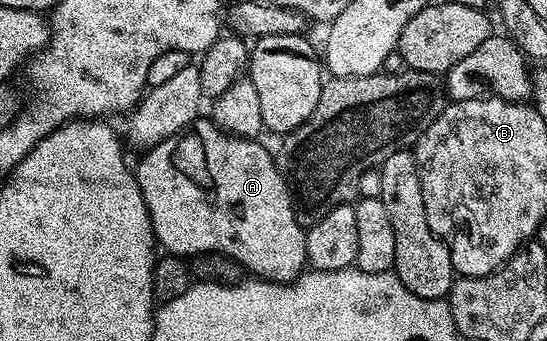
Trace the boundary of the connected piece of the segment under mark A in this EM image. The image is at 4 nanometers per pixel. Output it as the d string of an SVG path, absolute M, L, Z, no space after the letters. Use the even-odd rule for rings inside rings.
M200 119L198 123L194 125L193 130L187 130L182 133L182 143L179 144L179 152L177 152L175 159L167 164L167 168L161 170L161 174L159 174L161 180L159 180L159 182L140 182L140 184L163 184L163 186L141 186L141 194L145 198L145 206L149 210L151 229L155 232L158 247L162 249L164 253L180 258L190 258L205 252L219 252L222 256L231 256L235 260L238 260L240 265L242 265L252 277L261 280L270 280L273 284L289 284L292 280L297 280L303 275L305 269L308 267L307 233L299 225L297 218L293 214L291 192L288 190L287 184L283 180L282 174L279 172L276 157L272 155L272 153L270 156L270 154L258 144L259 142L260 141L255 138L230 135L224 132L222 128L216 128L210 119Z

